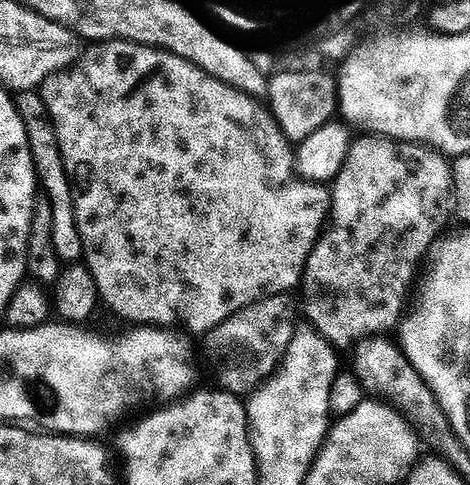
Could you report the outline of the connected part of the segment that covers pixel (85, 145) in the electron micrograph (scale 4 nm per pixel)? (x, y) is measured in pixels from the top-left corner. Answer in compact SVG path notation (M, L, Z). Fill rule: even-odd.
M106 40L104 42L94 43L92 46L86 47L76 60L72 61L68 66L62 66L57 72L52 72L50 76L41 83L40 94L43 102L47 106L49 116L53 120L55 126L55 134L59 142L59 150L63 154L63 166L67 170L67 178L73 185L73 205L75 206L75 218L79 226L79 238L83 238L83 250L85 255L83 263L89 268L97 283L97 295L100 303L105 304L117 316L122 316L125 320L130 320L133 326L173 326L176 320L181 320L180 327L188 330L190 333L201 332L200 334L208 334L212 328L219 326L227 318L231 318L239 310L243 310L247 306L263 300L267 296L279 296L289 294L293 287L300 285L303 280L305 264L309 261L309 255L313 253L313 247L317 245L318 240L323 235L323 229L327 224L327 200L321 196L317 196L319 190L316 183L309 183L300 178L295 178L294 157L295 148L291 141L283 133L273 118L273 113L269 111L264 103L258 102L248 93L241 91L239 88L232 88L227 82L223 82L219 78L215 78L211 74L207 74L199 66L195 66L191 62L187 62L187 58L179 58L179 54L171 54L164 48L152 48L149 44L133 44L129 40Z

